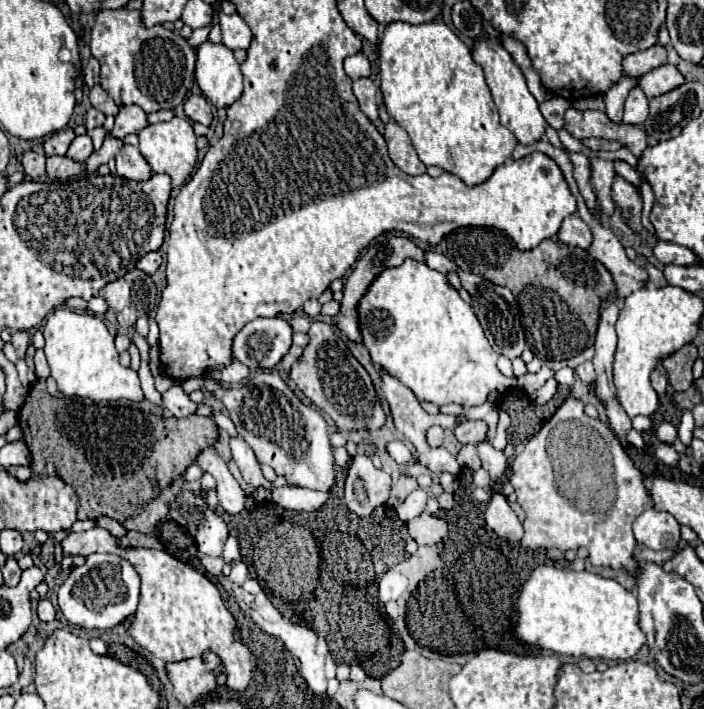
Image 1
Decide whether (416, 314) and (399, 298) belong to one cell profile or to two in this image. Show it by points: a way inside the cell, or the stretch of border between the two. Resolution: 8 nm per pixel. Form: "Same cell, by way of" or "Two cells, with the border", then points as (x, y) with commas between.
Same cell, by way of (404, 309)

